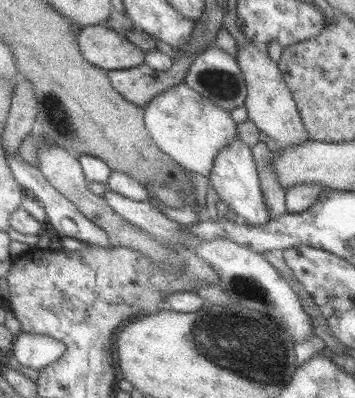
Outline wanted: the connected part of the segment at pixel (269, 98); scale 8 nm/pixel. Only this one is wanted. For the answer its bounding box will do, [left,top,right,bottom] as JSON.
[236,40,311,148]

